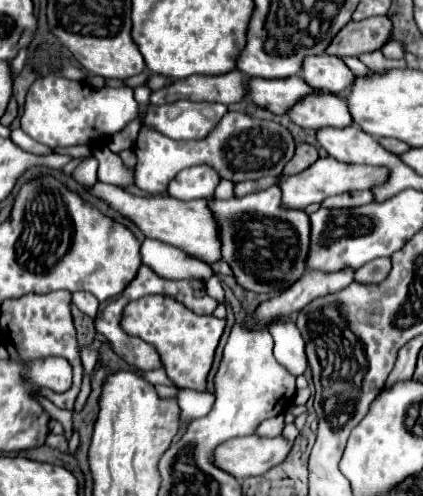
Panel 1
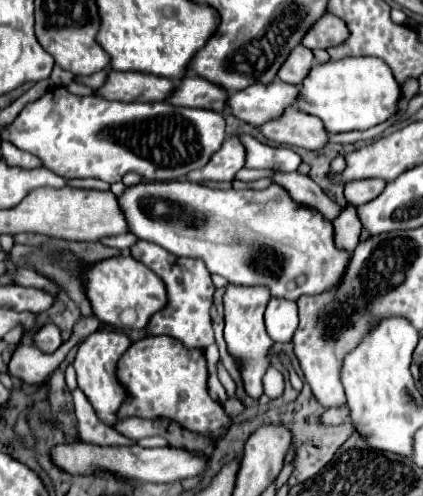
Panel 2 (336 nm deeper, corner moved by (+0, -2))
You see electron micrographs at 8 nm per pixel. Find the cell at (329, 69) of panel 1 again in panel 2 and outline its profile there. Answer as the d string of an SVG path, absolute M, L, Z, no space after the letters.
M296 46L296 50L292 50L292 54L284 60L284 66L280 66L276 78L280 78L282 82L298 86L306 78L308 70L312 66L314 66L312 52L304 46Z

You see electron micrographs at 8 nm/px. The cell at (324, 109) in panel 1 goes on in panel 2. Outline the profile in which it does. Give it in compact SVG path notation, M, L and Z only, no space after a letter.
M274 80L268 86L256 84L236 94L228 94L226 106L238 120L248 122L252 126L260 126L266 120L272 120L282 114L286 106L294 106L296 96L296 86Z

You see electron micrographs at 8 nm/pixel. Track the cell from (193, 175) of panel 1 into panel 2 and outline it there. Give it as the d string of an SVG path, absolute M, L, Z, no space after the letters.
M232 136L232 138L226 138L222 148L212 156L212 160L200 168L200 170L194 170L192 174L188 174L188 180L192 182L200 182L200 180L228 180L232 182L234 180L234 174L244 168L244 144Z

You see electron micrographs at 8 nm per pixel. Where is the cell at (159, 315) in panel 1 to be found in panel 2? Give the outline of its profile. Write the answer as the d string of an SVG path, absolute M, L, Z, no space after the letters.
M146 336L134 342L120 356L116 378L128 392L126 402L118 410L118 420L130 416L144 420L166 418L212 440L220 440L232 424L232 418L224 412L222 404L208 394L208 366L204 352L200 348L190 350L172 336Z

